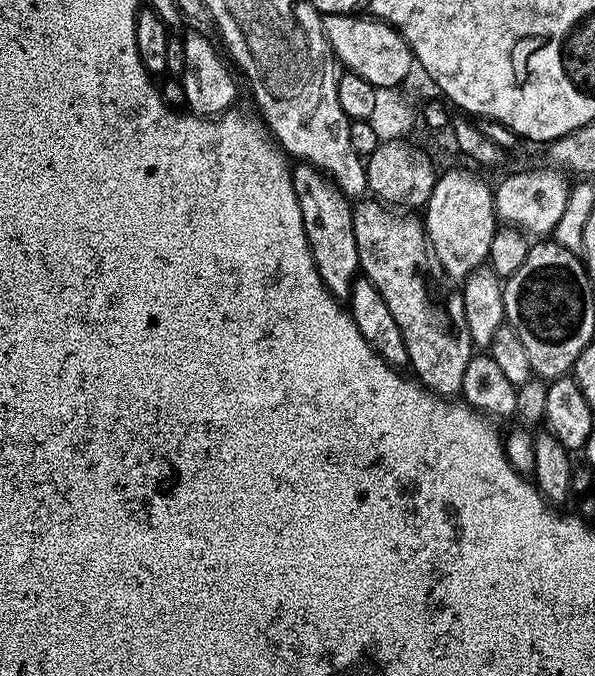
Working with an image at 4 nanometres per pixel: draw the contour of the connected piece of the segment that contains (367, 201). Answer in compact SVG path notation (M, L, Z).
M364 198L359 201L358 210L353 211L354 238L358 242L358 258L360 259L360 272L382 294L394 322L398 322L398 330L406 342L408 351L408 364L412 368L411 375L423 384L435 396L456 398L461 395L462 378L466 375L466 366L472 361L473 349L456 333L458 316L448 308L443 308L436 301L436 288L428 277L428 260L430 264L430 249L428 237L424 235L424 226L415 215L401 214L391 207L385 206L375 198Z

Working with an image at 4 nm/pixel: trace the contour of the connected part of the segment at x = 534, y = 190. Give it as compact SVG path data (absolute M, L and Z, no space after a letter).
M548 166L542 170L518 172L514 176L506 177L500 185L495 185L494 188L497 217L509 229L519 229L529 237L551 237L555 233L562 212L566 209L570 191L568 180L569 177L565 173Z

